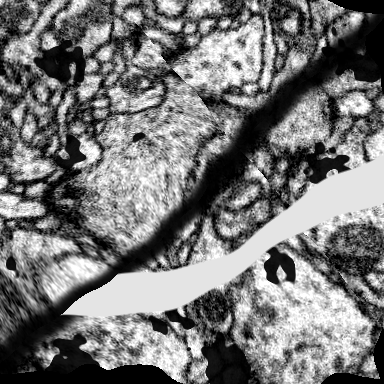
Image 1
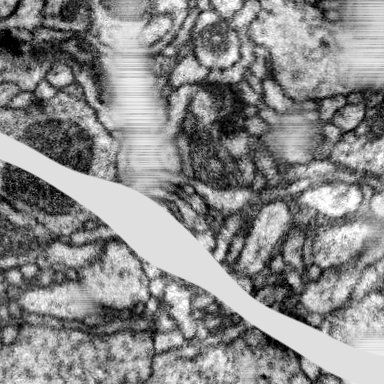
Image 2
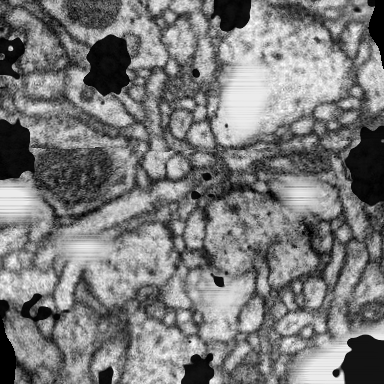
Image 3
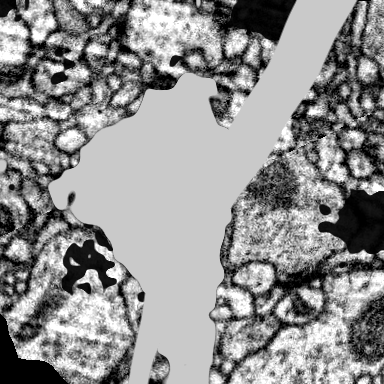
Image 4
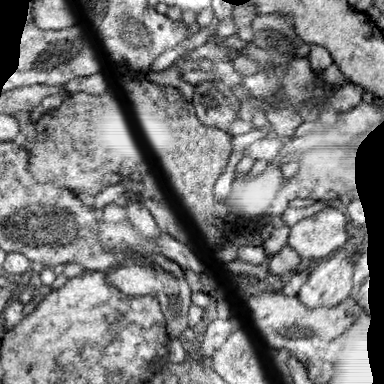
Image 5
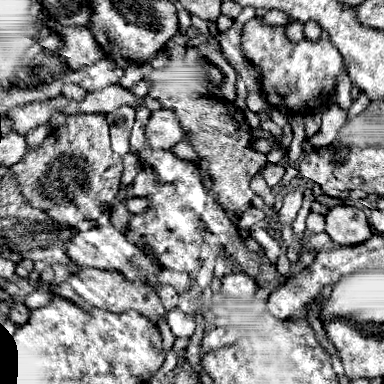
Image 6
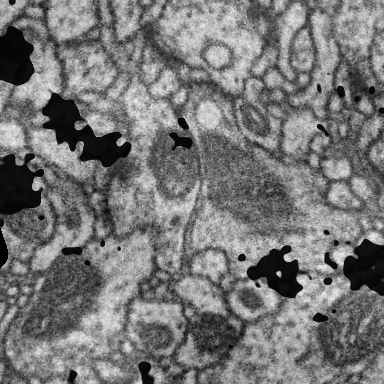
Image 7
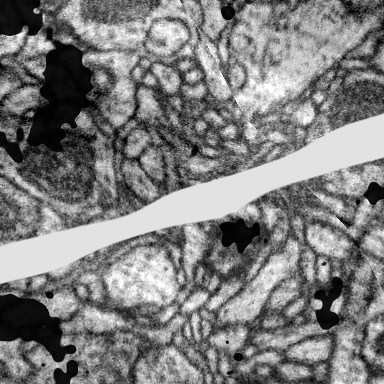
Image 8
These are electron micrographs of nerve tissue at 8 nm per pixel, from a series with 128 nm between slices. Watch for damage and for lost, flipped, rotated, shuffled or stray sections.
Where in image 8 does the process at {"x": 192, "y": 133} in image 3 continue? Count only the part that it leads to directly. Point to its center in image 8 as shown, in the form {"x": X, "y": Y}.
{"x": 236, "y": 148}

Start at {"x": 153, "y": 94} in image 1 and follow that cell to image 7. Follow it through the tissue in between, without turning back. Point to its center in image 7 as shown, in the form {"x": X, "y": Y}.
{"x": 252, "y": 116}

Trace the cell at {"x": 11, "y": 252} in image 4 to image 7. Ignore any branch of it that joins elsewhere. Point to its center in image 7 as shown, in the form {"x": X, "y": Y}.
{"x": 75, "y": 230}

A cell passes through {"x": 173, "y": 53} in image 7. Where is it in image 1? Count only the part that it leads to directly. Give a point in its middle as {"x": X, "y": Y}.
{"x": 222, "y": 61}

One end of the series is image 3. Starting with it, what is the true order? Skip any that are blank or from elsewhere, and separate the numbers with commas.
3, 8, 2, 6, 5, 1, 4, 7

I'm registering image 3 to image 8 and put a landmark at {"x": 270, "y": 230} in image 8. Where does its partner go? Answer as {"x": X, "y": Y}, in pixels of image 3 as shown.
{"x": 266, "y": 202}

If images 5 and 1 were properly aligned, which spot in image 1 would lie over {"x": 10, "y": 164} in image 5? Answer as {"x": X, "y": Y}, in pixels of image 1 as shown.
{"x": 363, "y": 142}

